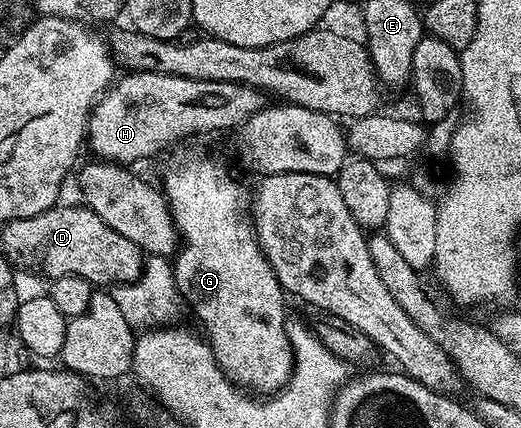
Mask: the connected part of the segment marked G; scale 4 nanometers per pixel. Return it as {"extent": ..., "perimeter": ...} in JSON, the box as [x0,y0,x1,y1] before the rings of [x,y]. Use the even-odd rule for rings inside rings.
{"extent":[162,148,294,394],"perimeter":[[[177,148],[171,154],[172,162],[164,169],[164,185],[162,184],[164,198],[168,200],[182,242],[174,257],[176,286],[180,288],[181,298],[187,304],[188,301],[192,304],[197,319],[204,324],[206,340],[212,346],[214,359],[222,367],[224,374],[241,389],[253,394],[278,393],[292,378],[294,360],[292,343],[288,338],[289,318],[284,317],[286,294],[274,267],[260,249],[254,217],[250,212],[250,189],[242,182],[235,181],[231,171],[216,163],[210,156],[198,149],[184,148]],[[219,193],[224,193],[224,210],[220,217],[211,217],[208,212],[219,203]]]}

